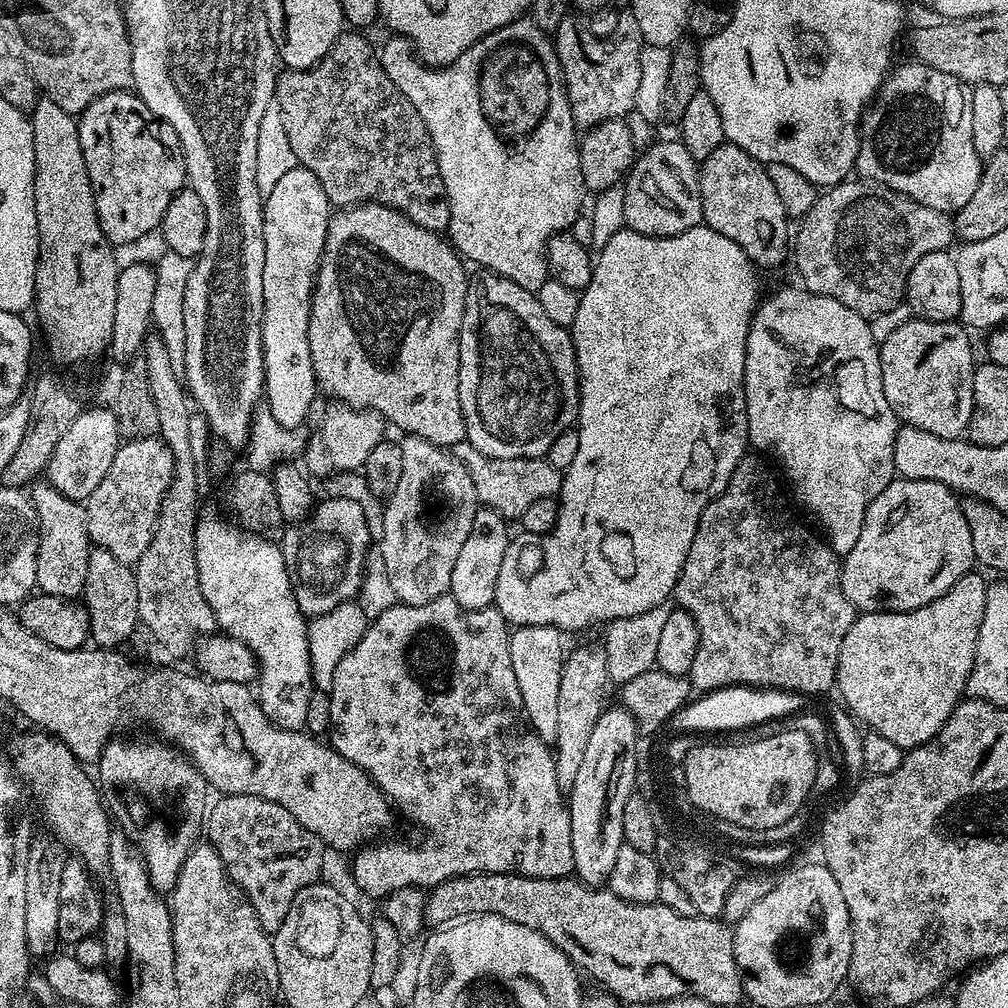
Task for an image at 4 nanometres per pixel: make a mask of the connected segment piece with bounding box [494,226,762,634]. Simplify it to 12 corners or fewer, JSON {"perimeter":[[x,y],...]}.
{"perimeter":[[598,249],[578,458],[497,608],[561,633],[676,591],[749,451],[757,265]]}

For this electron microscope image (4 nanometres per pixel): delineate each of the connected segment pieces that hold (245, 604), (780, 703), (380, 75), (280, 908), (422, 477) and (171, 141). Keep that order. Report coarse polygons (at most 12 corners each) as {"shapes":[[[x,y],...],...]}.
{"shapes":[[[196,526],[216,627],[260,666],[260,708],[300,730],[308,624],[279,543]],[[732,685],[669,720],[676,734],[733,732],[805,709],[785,689]],[[345,30],[277,75],[297,165],[343,210],[443,233],[422,114]],[[224,794],[207,843],[275,934],[326,846],[282,806]],[[417,436],[378,555],[402,604],[448,592],[482,505],[466,466]],[[135,91],[78,117],[98,222],[155,233],[188,171]]]}

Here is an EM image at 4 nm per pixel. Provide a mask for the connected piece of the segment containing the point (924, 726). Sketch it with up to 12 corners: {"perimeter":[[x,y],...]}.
{"perimeter":[[989,581],[866,612],[835,691],[865,729],[928,743],[965,695]]}

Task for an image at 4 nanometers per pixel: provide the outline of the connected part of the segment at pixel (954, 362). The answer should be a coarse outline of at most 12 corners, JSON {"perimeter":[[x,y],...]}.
{"perimeter":[[908,318],[879,341],[897,421],[967,433],[974,359],[965,325]]}

